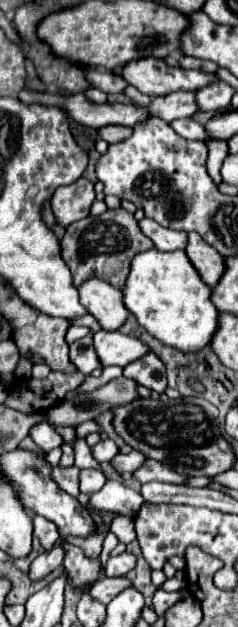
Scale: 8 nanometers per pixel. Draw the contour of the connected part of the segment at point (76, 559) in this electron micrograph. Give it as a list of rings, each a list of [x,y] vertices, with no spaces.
[[[62,540],[60,546],[62,546],[62,550],[64,550],[64,568],[68,570],[72,584],[76,584],[76,586],[92,584],[92,582],[96,580],[98,568],[100,568],[98,558],[96,558],[96,560],[86,558],[80,548],[70,546],[70,544],[64,542],[64,540]]]

